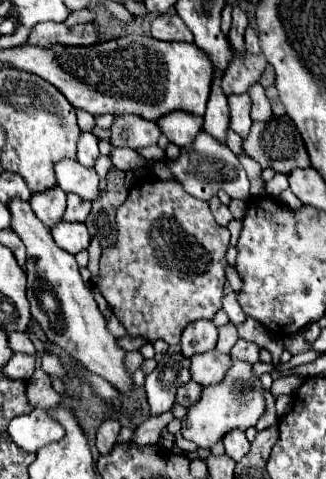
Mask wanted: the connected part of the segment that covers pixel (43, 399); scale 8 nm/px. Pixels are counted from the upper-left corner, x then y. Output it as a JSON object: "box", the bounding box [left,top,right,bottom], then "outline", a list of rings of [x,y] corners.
{"box":[27,332,61,409],"outline":[[[29,332],[29,338],[35,346],[36,369],[27,382],[27,398],[31,406],[41,409],[54,407],[61,401],[61,396],[53,389],[50,377],[41,368],[41,358],[44,354],[44,344],[38,337]]]}

